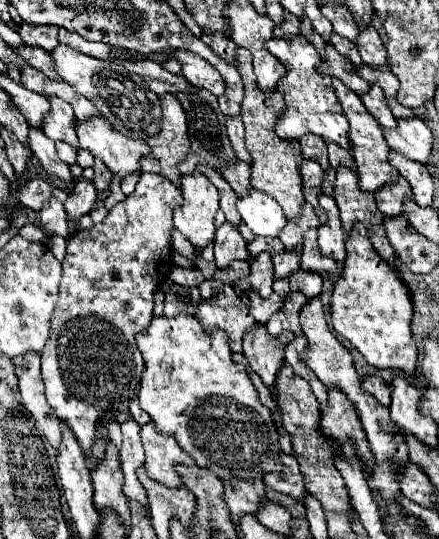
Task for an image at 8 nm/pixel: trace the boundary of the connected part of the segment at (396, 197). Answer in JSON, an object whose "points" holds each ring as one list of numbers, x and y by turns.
{"points":[[403,177,395,185,387,185,387,189,375,193,377,209,385,217,399,217,399,215,403,215,403,201,405,199,413,199,413,191,411,191,409,183]]}

